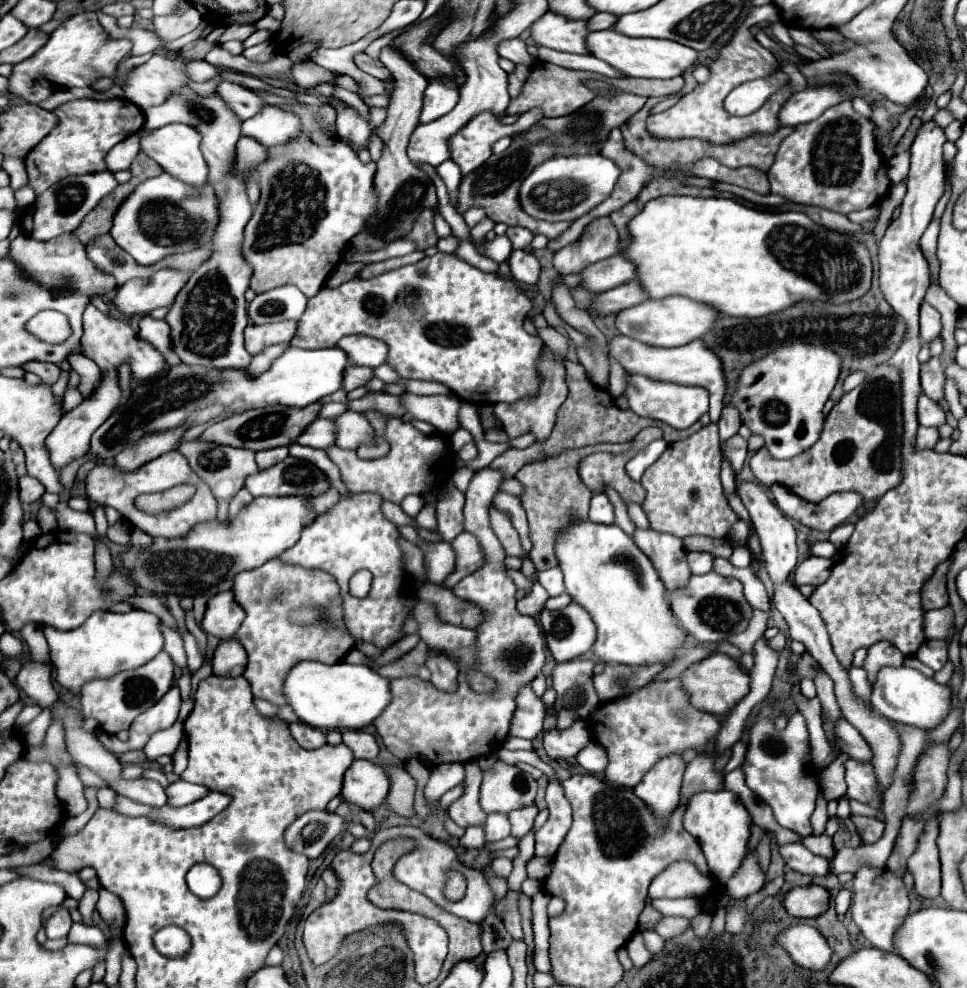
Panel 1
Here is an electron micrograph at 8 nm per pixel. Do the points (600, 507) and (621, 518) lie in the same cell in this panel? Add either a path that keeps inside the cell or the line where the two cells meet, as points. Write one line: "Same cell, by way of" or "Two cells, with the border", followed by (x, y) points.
Two cells, with the border (602, 492), (605, 495), (607, 495), (609, 501), (611, 502), (611, 505), (613, 505), (614, 507), (614, 524)

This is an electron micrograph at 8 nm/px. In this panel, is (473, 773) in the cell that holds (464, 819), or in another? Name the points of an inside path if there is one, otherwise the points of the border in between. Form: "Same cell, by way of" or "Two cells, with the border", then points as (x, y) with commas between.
Same cell, by way of (471, 796)

